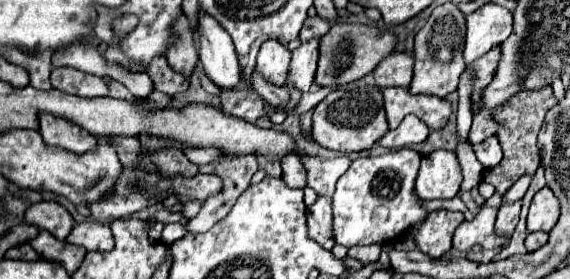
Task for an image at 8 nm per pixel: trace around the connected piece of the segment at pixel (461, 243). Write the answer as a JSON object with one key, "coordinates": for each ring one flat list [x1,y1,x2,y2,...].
{"coordinates":[[482,206,482,210,474,216,470,222,462,222,456,232,454,232,454,248,456,250,470,250,472,246,482,246,486,250,500,250,502,246,508,244,508,236,498,234,494,228,498,208,492,206]]}

